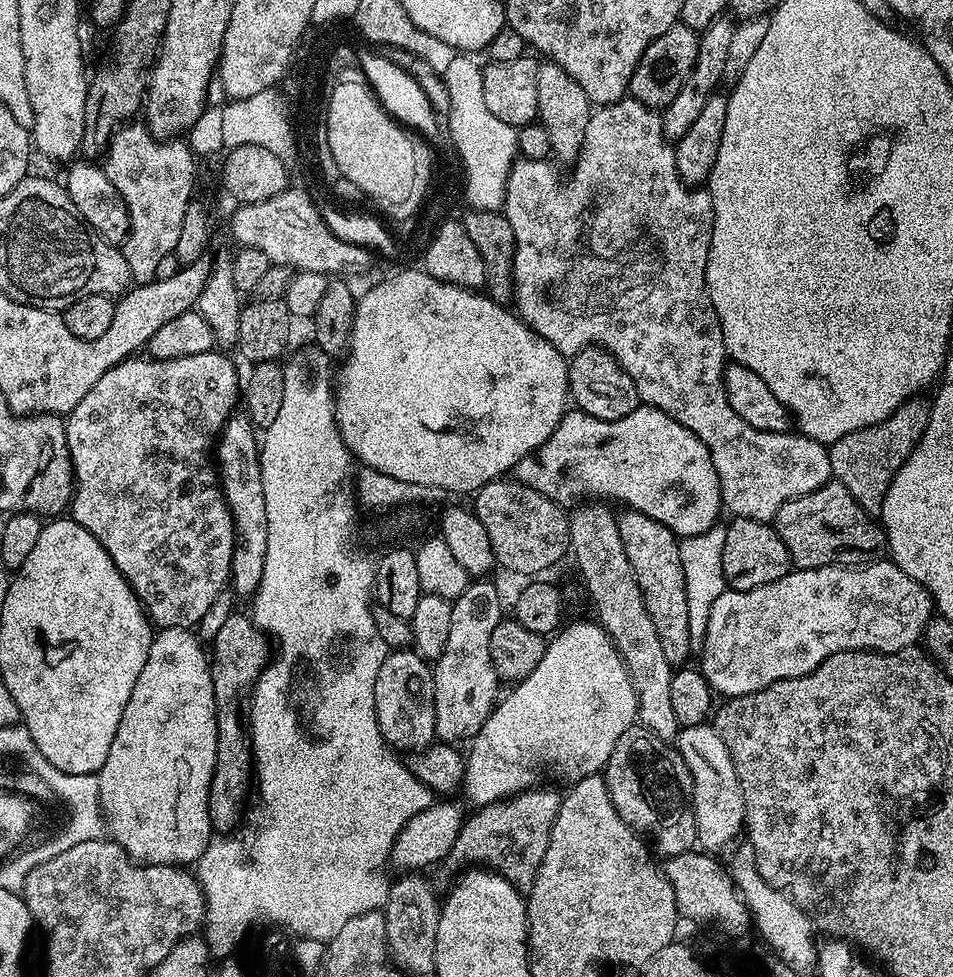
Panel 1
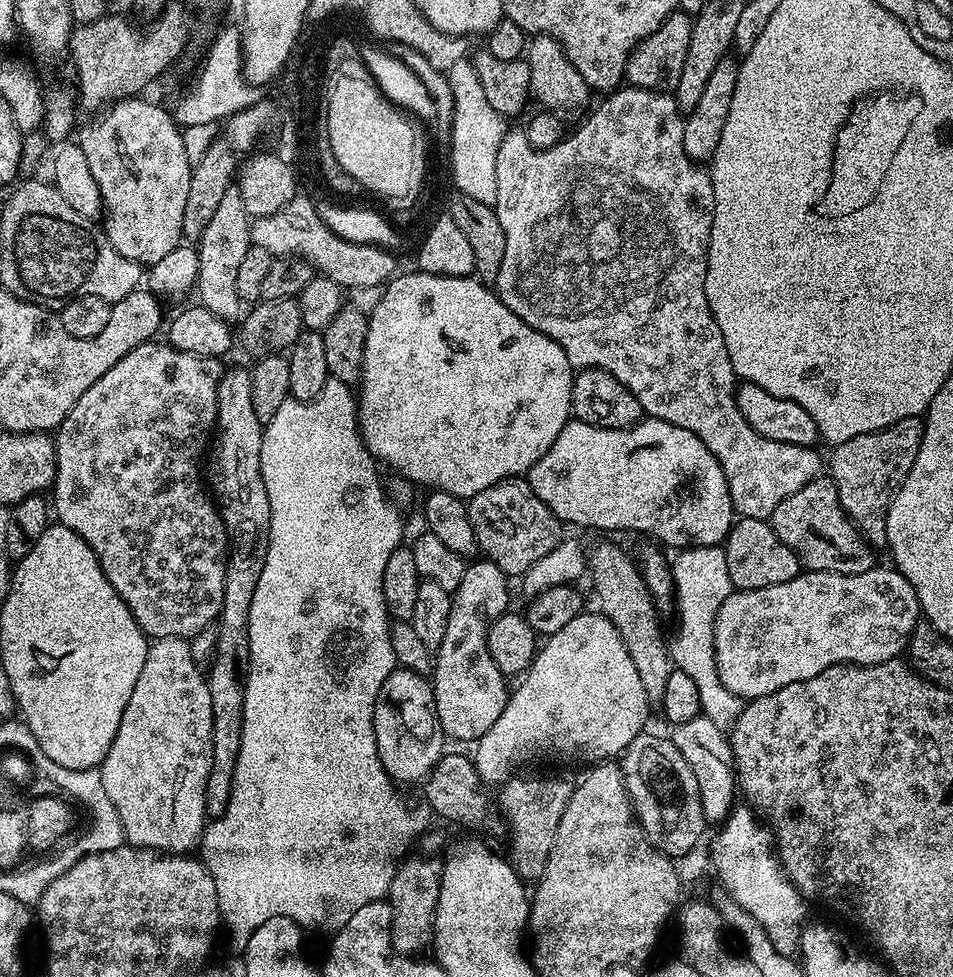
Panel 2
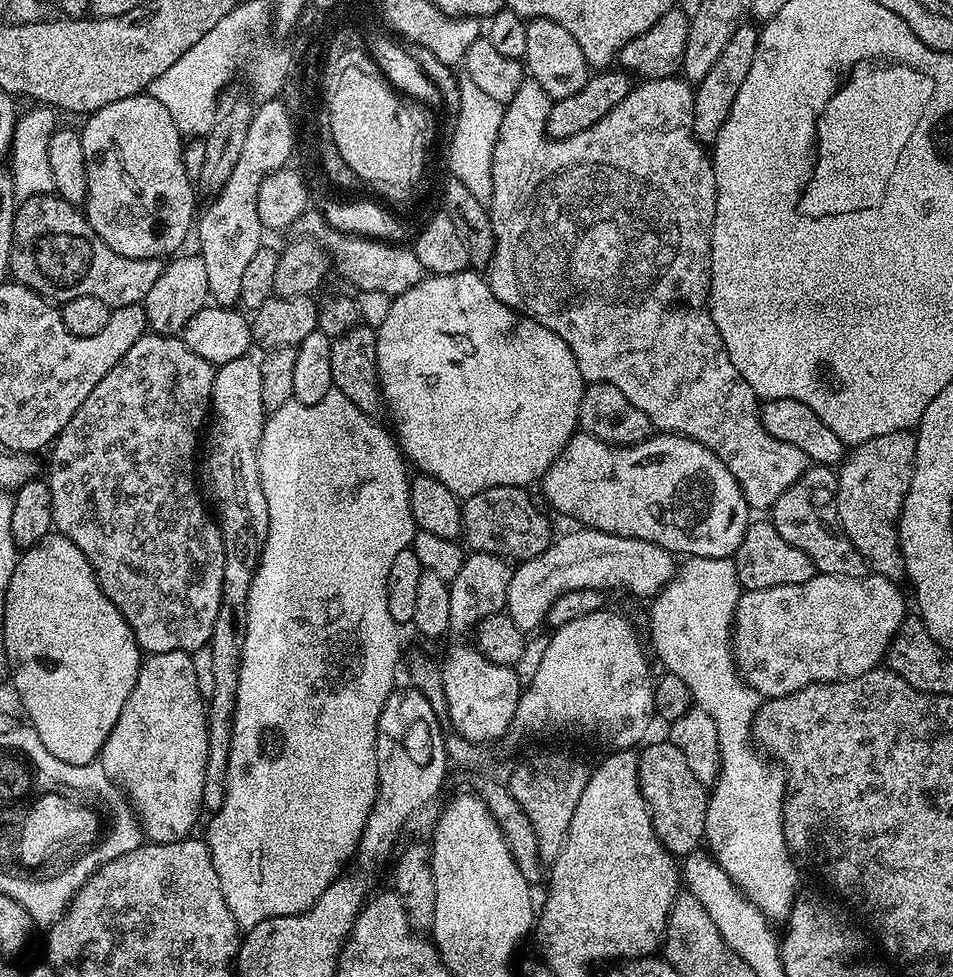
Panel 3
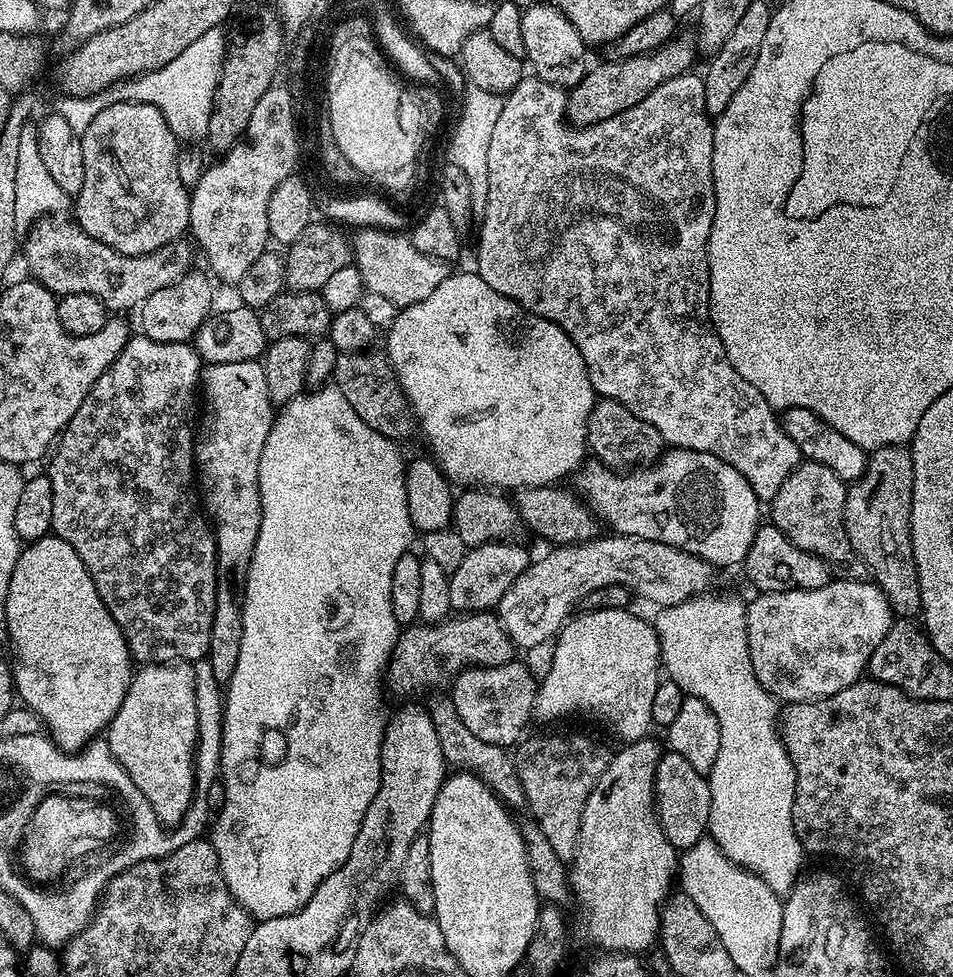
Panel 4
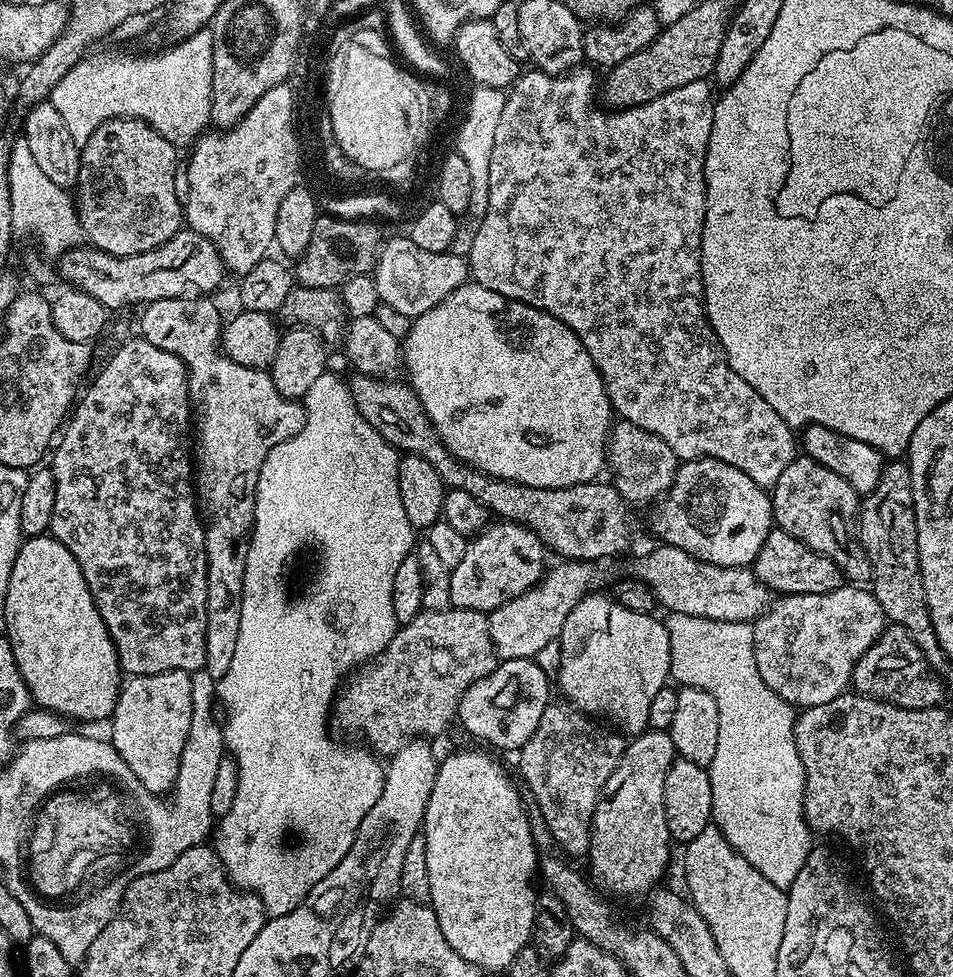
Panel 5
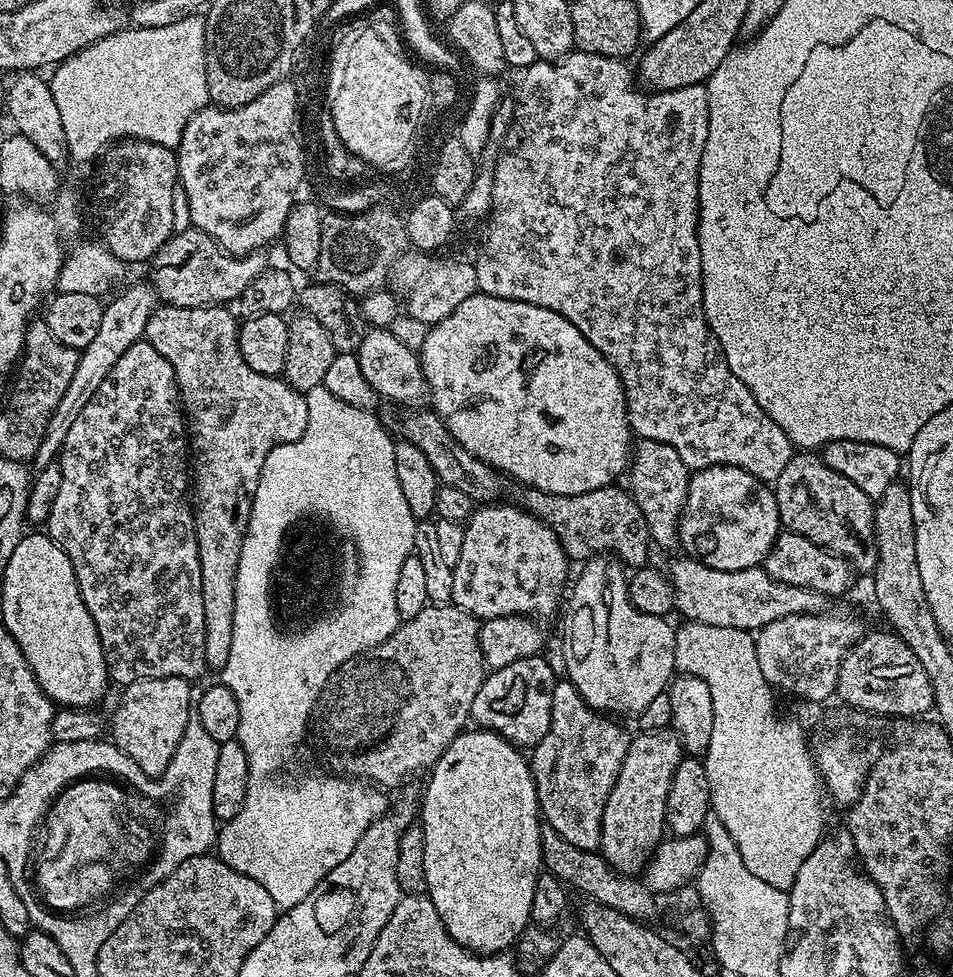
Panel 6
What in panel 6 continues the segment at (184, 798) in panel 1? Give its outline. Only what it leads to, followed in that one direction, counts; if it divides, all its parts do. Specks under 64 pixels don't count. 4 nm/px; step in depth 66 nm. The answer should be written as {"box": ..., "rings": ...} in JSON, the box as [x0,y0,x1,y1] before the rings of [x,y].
{"box":[110,676,194,776],"rings":[[[171,676],[170,678],[150,678],[149,680],[135,680],[123,689],[120,696],[120,705],[116,708],[116,717],[110,720],[110,736],[116,747],[121,748],[138,766],[146,776],[162,776],[166,766],[170,765],[172,756],[182,742],[182,734],[188,725],[188,717],[194,712],[193,685],[189,681]]]}

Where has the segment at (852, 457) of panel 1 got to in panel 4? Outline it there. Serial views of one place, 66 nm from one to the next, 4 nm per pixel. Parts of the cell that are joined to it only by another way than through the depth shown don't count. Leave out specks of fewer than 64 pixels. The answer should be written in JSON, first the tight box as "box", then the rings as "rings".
{"box":[844,444,920,618],"rings":[[[883,444],[868,456],[868,464],[859,480],[847,485],[844,503],[844,525],[850,538],[850,546],[857,557],[869,568],[871,579],[888,595],[893,613],[912,618],[920,611],[920,587],[916,581],[916,567],[912,557],[912,538],[908,535],[908,519],[912,513],[912,487],[914,486],[914,462],[911,447],[903,444]]]}

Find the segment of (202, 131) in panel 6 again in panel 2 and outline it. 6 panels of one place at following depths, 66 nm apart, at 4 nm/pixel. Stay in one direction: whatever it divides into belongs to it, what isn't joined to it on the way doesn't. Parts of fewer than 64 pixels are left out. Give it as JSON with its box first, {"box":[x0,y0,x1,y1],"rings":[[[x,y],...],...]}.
{"box":[194,186,252,322],"rings":[[[232,186],[219,203],[214,218],[207,223],[206,230],[198,241],[200,265],[194,292],[195,295],[200,295],[199,303],[206,310],[210,310],[210,314],[229,322],[241,319],[242,302],[238,298],[238,269],[242,258],[246,258],[246,250],[252,245],[252,220],[243,206],[238,188]]]}

